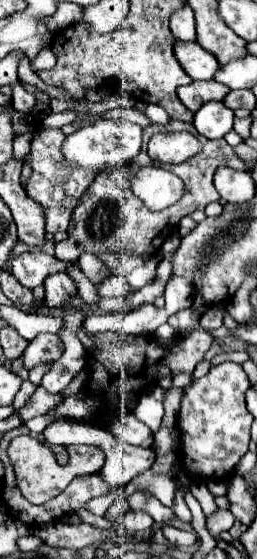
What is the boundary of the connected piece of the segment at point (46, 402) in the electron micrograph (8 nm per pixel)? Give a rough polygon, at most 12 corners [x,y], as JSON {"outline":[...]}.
{"outline":[[38,386],[18,414],[22,422],[46,414],[64,400]]}

